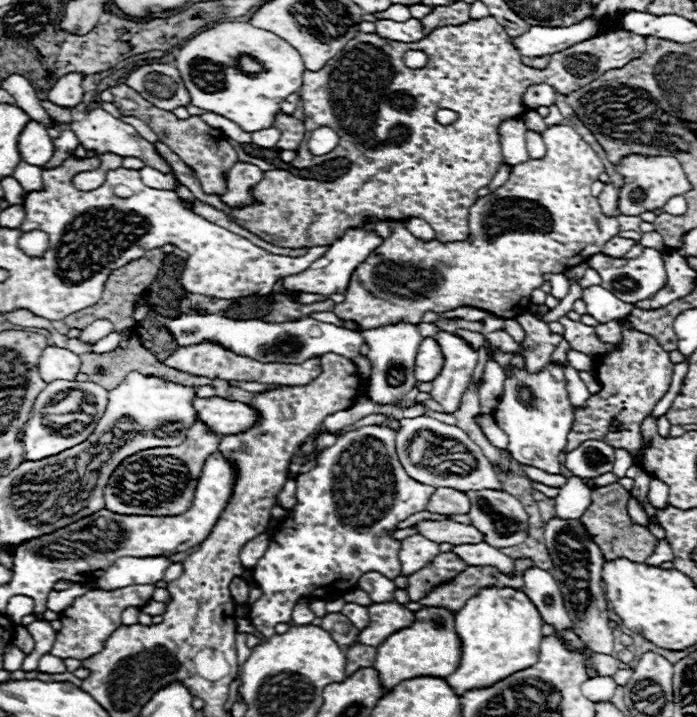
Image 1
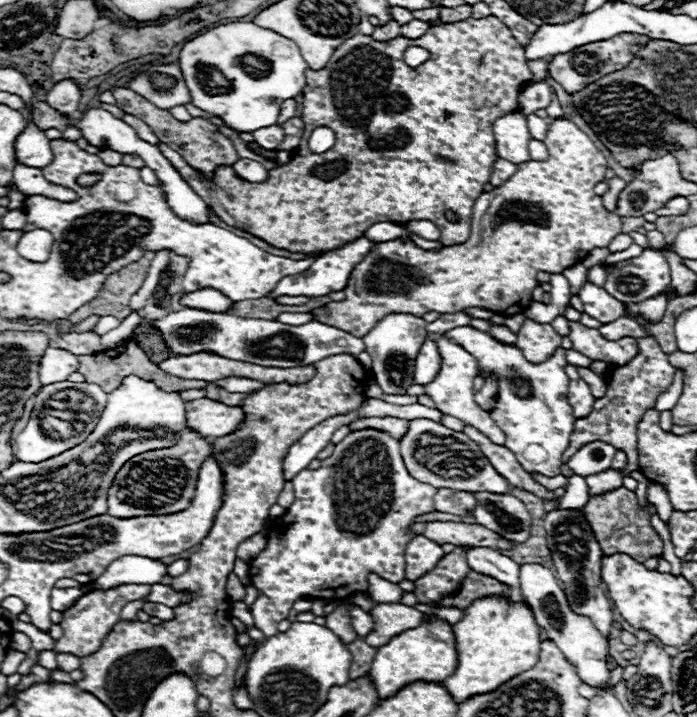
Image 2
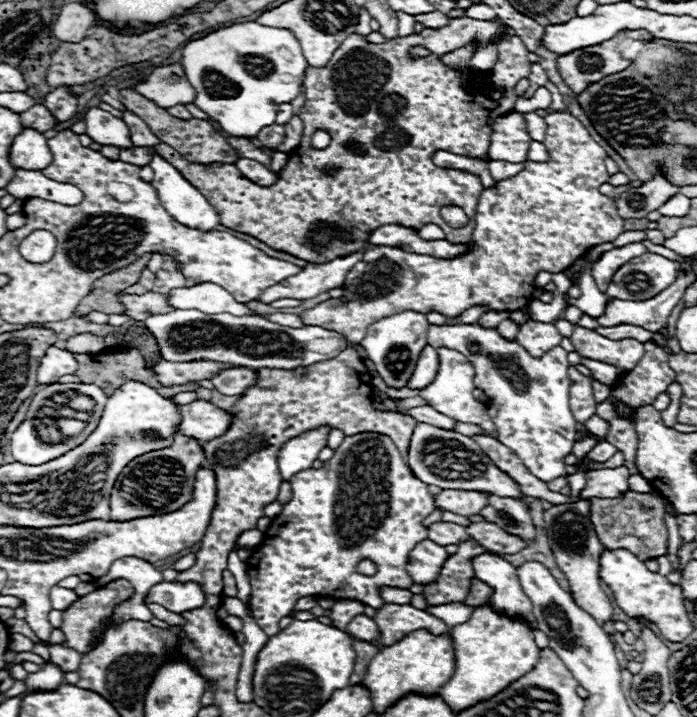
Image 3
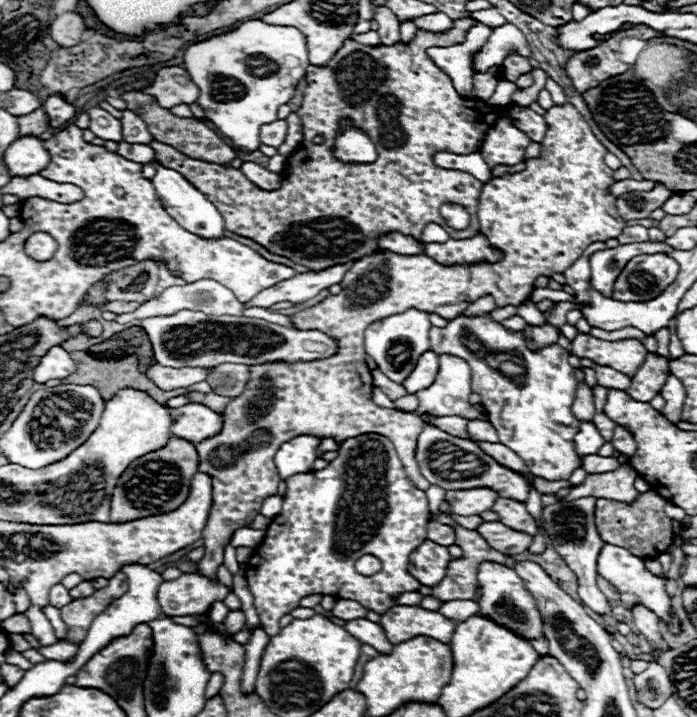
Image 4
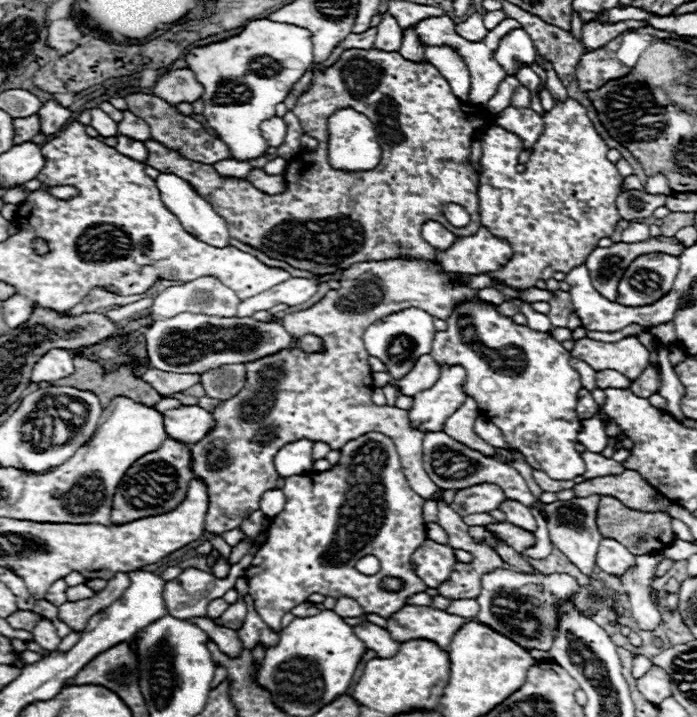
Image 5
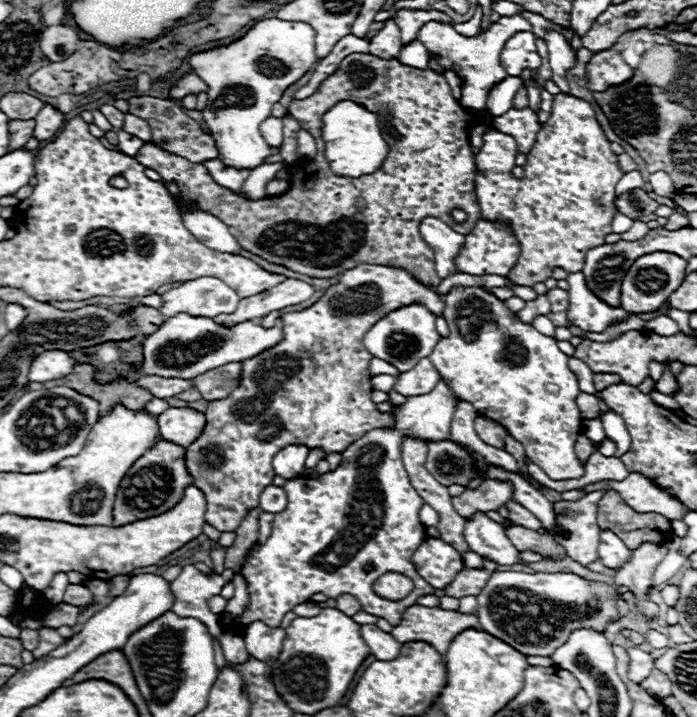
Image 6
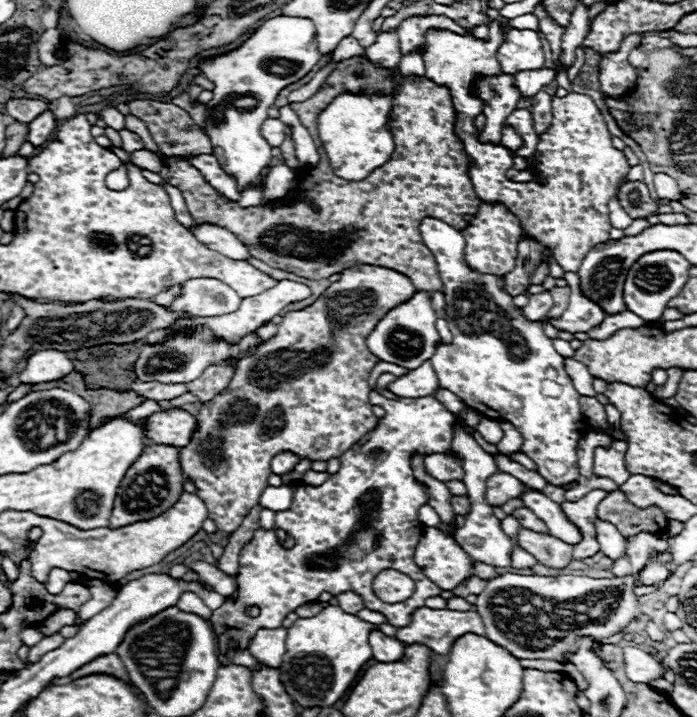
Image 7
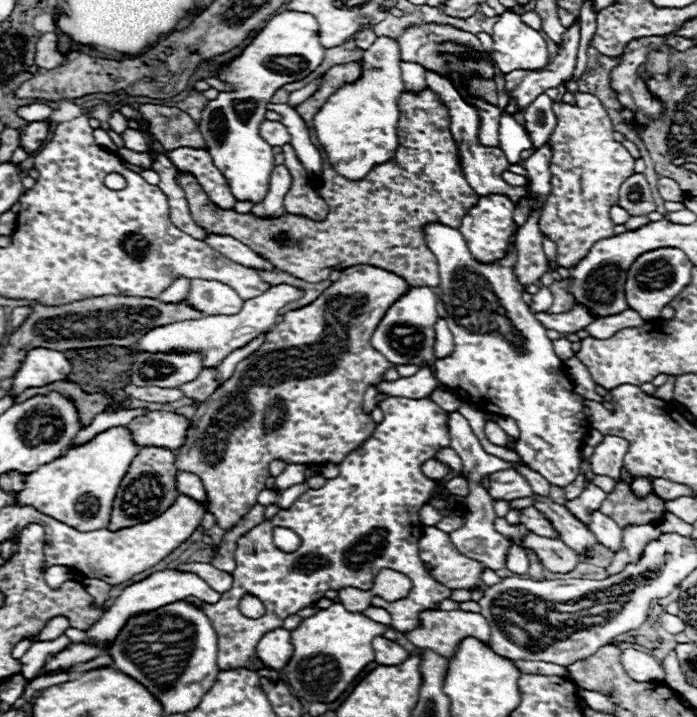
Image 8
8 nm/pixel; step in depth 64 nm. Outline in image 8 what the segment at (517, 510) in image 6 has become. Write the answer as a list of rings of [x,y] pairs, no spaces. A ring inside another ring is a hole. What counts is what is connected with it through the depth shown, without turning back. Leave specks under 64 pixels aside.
[[[528,506],[528,508],[520,510],[520,522],[530,532],[536,532],[538,536],[558,536],[556,530],[550,526],[550,522],[534,506]]]

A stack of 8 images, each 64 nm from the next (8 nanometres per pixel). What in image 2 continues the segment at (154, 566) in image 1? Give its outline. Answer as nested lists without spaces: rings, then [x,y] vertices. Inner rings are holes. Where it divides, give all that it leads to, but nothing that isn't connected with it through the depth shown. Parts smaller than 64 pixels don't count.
[[[122,556],[92,582],[93,589],[110,589],[121,584],[158,584],[166,574],[166,564],[142,556]]]

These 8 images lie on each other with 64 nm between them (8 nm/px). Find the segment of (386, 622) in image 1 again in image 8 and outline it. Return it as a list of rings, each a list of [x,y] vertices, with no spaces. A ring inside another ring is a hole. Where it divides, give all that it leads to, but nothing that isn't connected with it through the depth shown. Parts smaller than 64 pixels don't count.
[[[424,610],[420,612],[418,628],[404,632],[404,638],[416,648],[430,648],[446,658],[456,654],[458,644],[466,636],[490,642],[490,628],[484,616],[464,610]]]

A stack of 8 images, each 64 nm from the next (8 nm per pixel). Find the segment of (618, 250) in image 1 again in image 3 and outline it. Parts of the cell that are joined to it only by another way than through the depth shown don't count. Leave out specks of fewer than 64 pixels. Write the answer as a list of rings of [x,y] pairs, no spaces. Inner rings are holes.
[[[630,230],[630,232],[622,232],[622,234],[620,234],[612,244],[614,244],[614,248],[622,248],[622,246],[626,246],[626,244],[632,244],[634,240],[640,242],[642,238],[646,238],[644,232],[638,232],[638,230],[634,232],[634,230]]]

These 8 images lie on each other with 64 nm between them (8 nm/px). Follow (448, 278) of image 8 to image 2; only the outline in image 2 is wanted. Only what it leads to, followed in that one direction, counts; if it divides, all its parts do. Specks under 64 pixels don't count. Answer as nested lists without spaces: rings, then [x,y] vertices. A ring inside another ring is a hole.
[[[410,220],[408,224],[404,224],[404,228],[424,240],[438,240],[440,238],[440,230],[428,220]],[[470,326],[464,328],[452,328],[446,332],[448,338],[456,340],[458,344],[464,346],[464,350],[472,352],[478,360],[478,370],[486,376],[490,370],[496,370],[500,376],[500,392],[494,410],[490,410],[490,416],[496,424],[500,424],[502,432],[506,432],[506,448],[516,456],[520,466],[526,472],[540,472],[544,476],[558,476],[560,474],[560,456],[564,448],[568,446],[568,438],[574,428],[574,412],[572,406],[568,404],[568,376],[564,372],[564,366],[568,364],[564,358],[564,348],[558,348],[544,364],[530,364],[524,360],[524,354],[516,346],[504,346],[498,340],[490,338],[486,332],[478,332]]]

